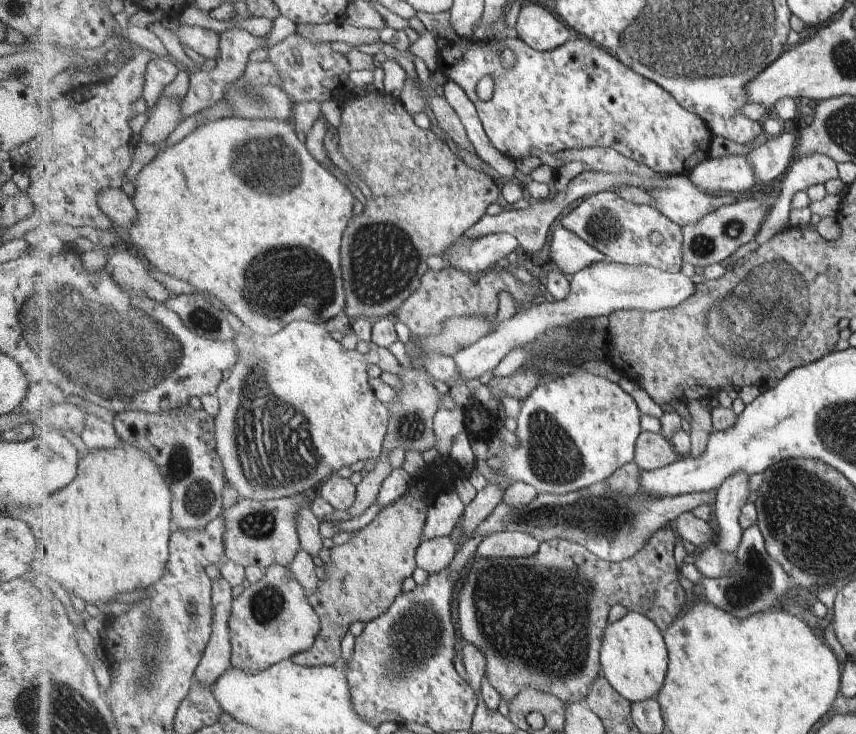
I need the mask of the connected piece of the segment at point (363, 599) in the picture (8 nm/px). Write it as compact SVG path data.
M434 462L425 466L416 479L426 479L418 483L411 482L423 492L423 497L414 497L409 491L393 504L381 507L373 520L356 531L349 542L334 546L325 558L325 576L321 578L317 592L309 596L322 620L322 630L311 650L295 654L293 662L304 667L337 665L342 658L342 640L349 633L349 626L357 620L370 623L385 614L403 590L403 580L413 576L417 568L417 548L422 544L426 520L430 510L430 501L436 491L449 489L461 476L459 469L448 464Z

